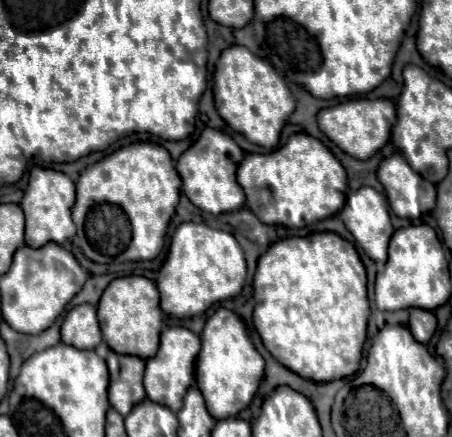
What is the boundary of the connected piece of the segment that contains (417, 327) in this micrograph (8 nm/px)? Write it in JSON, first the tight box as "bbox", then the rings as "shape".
{"bbox":[408,309,436,343],"shape":[[[410,309],[410,323],[408,327],[412,329],[412,335],[420,343],[428,343],[436,331],[436,317],[432,311],[426,309]]]}

